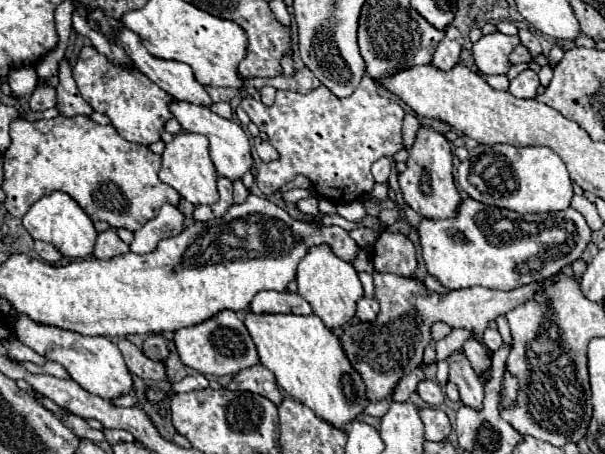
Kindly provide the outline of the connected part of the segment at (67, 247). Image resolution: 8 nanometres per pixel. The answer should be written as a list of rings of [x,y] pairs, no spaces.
[[[60,191],[38,199],[22,217],[22,225],[34,239],[52,243],[66,259],[86,259],[92,253],[98,235],[92,219],[74,203],[74,199],[70,199],[70,195]]]

